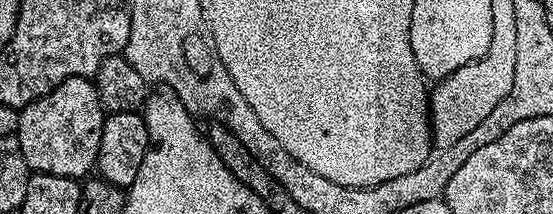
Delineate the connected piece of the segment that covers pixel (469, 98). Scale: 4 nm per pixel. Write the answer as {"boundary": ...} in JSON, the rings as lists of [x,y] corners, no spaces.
{"boundary":[[[488,49],[482,59],[458,67],[450,77],[437,82],[430,93],[429,118],[432,127],[433,144],[437,148],[453,146],[469,131],[474,131],[506,99],[514,83],[514,61],[510,53],[491,53]]]}

